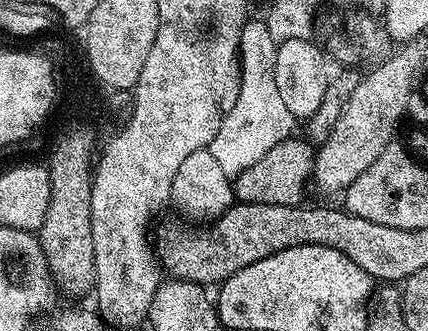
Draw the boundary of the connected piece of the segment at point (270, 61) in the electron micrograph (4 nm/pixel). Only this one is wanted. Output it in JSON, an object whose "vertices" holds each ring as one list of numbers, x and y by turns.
{"vertices":[[247,19,238,43,238,59,242,66,240,94,236,98,236,106,232,106,220,130,216,130,216,138,212,138,208,149,212,158,224,166,226,175,231,178,239,176,248,170,248,166,264,158,272,146,291,135,290,127,295,127,296,121,288,114,288,106,284,106,284,98,280,98,274,81,275,51,276,45,268,32,265,19]]}

